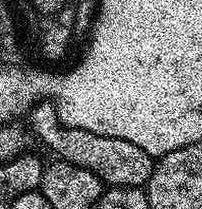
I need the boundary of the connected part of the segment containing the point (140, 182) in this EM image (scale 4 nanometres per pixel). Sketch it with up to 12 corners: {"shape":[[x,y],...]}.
{"shape":[[50,101],[27,114],[56,157],[106,187],[144,187],[155,159],[143,148],[65,127]]}

